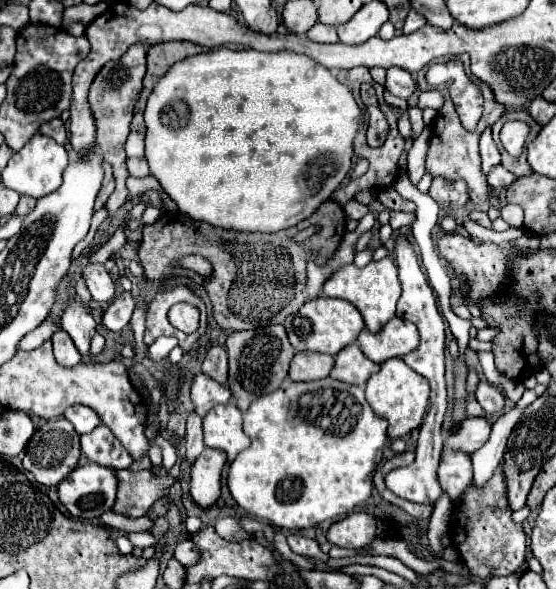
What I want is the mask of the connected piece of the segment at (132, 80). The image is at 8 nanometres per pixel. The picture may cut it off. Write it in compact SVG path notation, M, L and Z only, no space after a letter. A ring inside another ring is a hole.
M134 43L122 55L120 61L112 61L106 67L102 67L100 75L94 79L94 83L90 87L90 105L92 105L94 117L96 117L96 127L98 127L96 141L98 141L98 147L102 151L102 159L112 165L114 177L116 177L116 191L106 201L106 209L110 211L110 217L126 203L128 169L126 169L124 143L126 143L126 137L130 133L130 121L134 117L134 105L136 105L140 91L142 91L144 73L146 73L146 47L142 43Z

